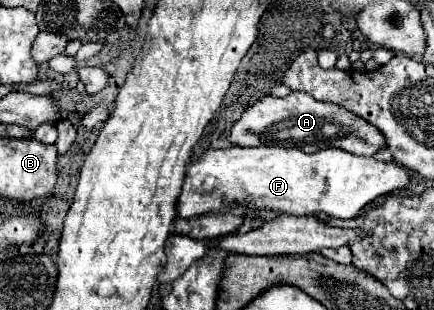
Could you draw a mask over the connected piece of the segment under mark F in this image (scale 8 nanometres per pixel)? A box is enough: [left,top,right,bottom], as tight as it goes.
[177,145,415,219]

